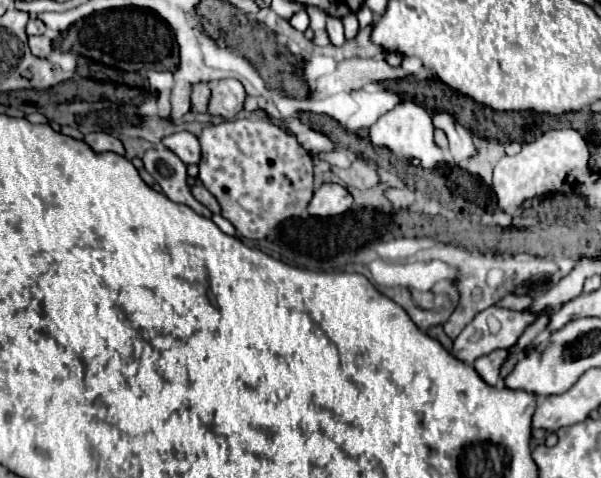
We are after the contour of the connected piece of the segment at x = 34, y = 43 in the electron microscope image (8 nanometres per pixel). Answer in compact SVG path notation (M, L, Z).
M29 36L29 48L39 58L47 58L53 52L51 40L47 36Z

